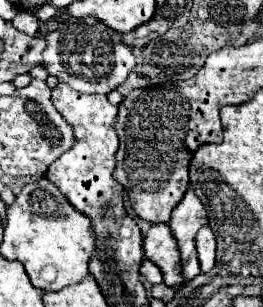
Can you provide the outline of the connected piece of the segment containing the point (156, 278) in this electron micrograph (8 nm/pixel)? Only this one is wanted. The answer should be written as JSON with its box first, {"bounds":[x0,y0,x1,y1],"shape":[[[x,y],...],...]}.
{"bounds":[141,260,163,284],"shape":[[[145,260],[145,262],[141,264],[141,276],[147,278],[151,284],[161,284],[161,282],[163,282],[161,270],[159,270],[151,260]]]}

